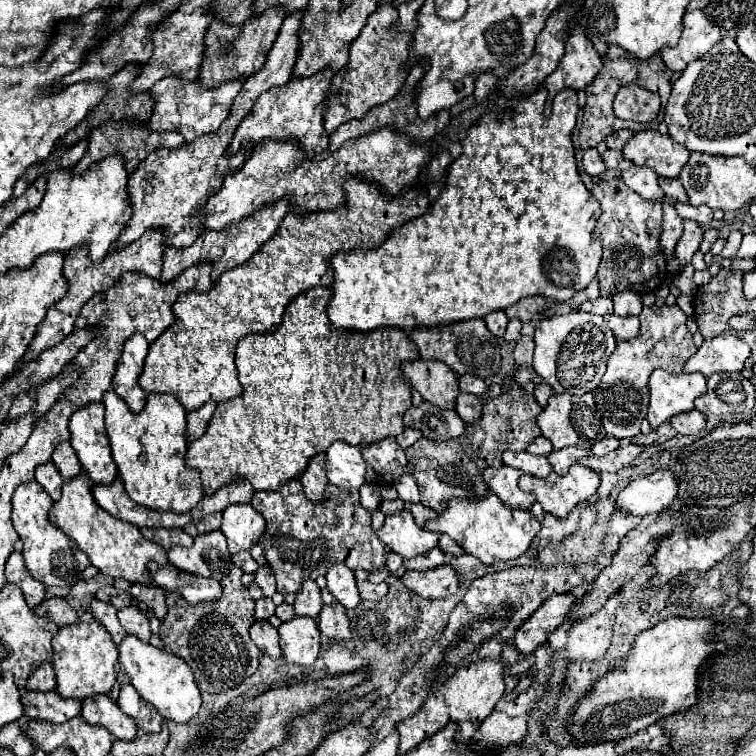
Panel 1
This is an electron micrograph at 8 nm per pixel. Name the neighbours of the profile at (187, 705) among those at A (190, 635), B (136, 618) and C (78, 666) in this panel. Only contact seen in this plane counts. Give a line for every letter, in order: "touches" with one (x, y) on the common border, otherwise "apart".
A: touches (187, 666)
B: touches (138, 637)
C: touches (118, 656)

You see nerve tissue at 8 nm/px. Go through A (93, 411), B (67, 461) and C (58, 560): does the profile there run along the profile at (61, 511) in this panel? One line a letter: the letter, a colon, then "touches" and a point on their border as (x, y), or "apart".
A: touches (88, 477)
B: touches (73, 476)
C: touches (66, 535)

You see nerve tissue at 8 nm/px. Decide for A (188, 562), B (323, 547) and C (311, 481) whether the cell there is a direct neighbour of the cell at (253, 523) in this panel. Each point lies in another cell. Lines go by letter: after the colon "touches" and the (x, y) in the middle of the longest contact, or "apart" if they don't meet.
A: touches (225, 541)
B: touches (262, 516)
C: apart

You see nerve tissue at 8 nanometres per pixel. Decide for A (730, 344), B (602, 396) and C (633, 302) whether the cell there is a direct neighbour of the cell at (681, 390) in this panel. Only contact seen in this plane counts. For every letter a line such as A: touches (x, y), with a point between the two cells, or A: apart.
A: touches (696, 372)
B: touches (647, 384)
C: apart

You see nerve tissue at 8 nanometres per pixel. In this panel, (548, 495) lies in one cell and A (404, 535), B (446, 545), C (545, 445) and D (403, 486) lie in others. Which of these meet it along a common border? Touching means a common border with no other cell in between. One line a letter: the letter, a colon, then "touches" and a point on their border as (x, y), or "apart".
A: apart
B: apart
C: apart
D: apart

